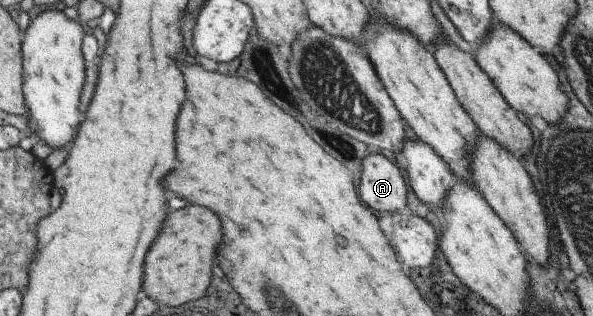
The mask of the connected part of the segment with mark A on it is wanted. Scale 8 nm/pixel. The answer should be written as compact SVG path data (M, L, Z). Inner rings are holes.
M385 152L365 154L360 161L357 192L359 199L371 209L396 213L405 204L405 183L392 158Z

